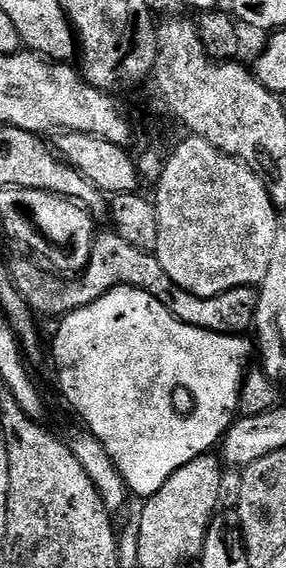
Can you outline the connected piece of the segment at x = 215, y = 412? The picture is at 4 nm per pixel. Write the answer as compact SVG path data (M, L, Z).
M120 285L118 289L107 291L107 295L103 295L87 307L77 309L74 313L66 313L64 317L60 318L58 325L61 326L58 327L57 334L53 337L53 365L57 368L57 385L61 388L66 403L75 412L81 413L82 419L89 424L86 425L88 432L98 437L103 443L107 455L111 455L115 467L121 472L126 490L132 496L134 493L135 496L141 497L140 499L153 497L164 487L167 479L171 479L171 475L175 471L179 471L179 467L191 463L191 459L210 452L229 432L230 425L233 424L239 413L241 385L245 382L245 374L251 365L249 356L252 353L254 356L255 353L248 336L212 333L203 331L199 327L191 327L187 323L175 319L175 315L171 315L171 311L167 311L167 307L163 307L163 303L159 303L159 299L155 299L147 291L132 289L126 285Z

